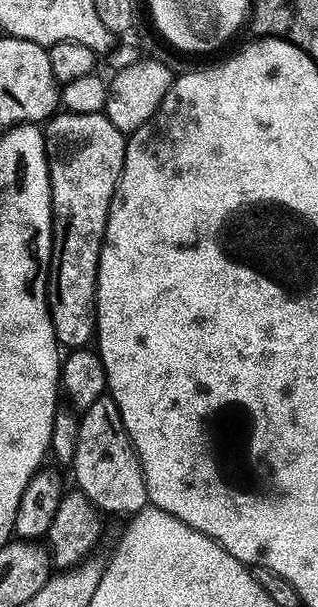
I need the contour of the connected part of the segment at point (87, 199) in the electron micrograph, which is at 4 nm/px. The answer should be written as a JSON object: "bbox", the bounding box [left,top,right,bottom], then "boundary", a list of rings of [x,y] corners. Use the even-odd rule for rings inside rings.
{"bbox":[44,111,125,350],"boundary":[[[60,111],[47,122],[44,129],[44,146],[48,152],[48,174],[52,184],[52,263],[48,266],[48,310],[50,319],[54,323],[54,335],[65,350],[83,349],[93,340],[96,331],[96,280],[98,279],[98,259],[100,248],[104,242],[104,232],[108,222],[108,212],[112,196],[116,190],[118,179],[122,175],[122,163],[124,162],[125,134],[110,123],[110,119],[104,113],[91,113],[90,115],[78,115],[67,111]]]}

